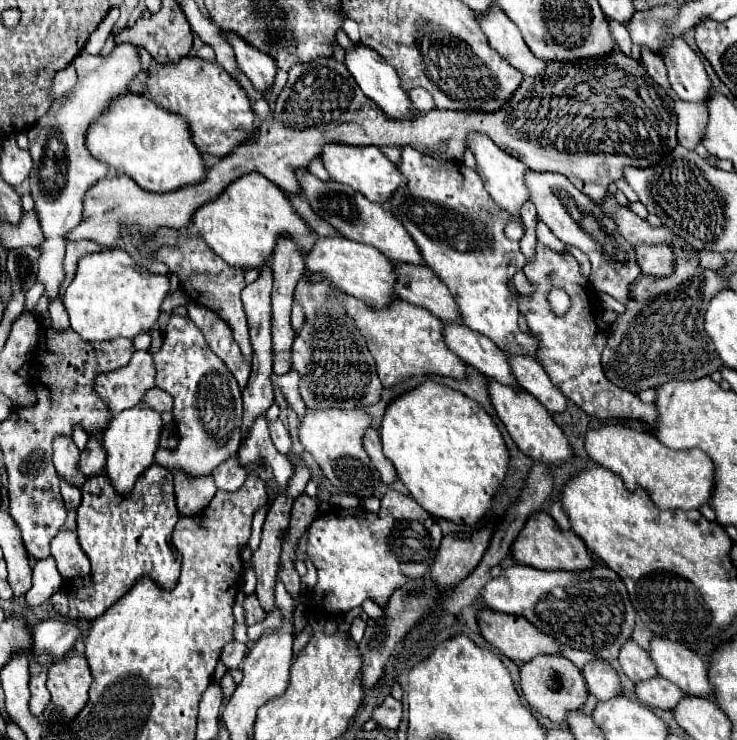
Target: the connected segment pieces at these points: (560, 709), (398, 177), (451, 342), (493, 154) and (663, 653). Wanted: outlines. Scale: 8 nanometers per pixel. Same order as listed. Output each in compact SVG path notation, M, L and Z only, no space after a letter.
M537 656L521 666L521 690L525 700L555 724L565 724L567 712L581 710L587 702L587 684L581 670L565 656Z
M325 144L323 146L323 164L331 178L339 184L347 184L355 188L357 192L363 192L365 198L371 202L387 202L395 190L403 188L407 180L403 180L403 174L399 172L397 164L385 158L381 148L355 148L355 146L345 146L345 144Z
M445 324L445 326L447 326L445 340L449 350L453 350L461 360L477 368L487 378L523 392L523 388L519 386L519 382L511 372L509 356L503 350L499 350L489 338L469 330L463 324Z
M471 134L469 140L467 140L467 146L477 160L477 174L481 176L481 180L485 184L485 190L491 194L491 198L497 202L497 206L503 208L511 216L511 220L505 226L505 234L511 240L521 240L523 234L525 234L523 220L521 220L521 206L529 200L529 190L525 186L525 174L529 172L529 168L521 160L511 158L501 148L497 148L487 136Z
M653 638L649 656L659 670L659 676L671 680L689 696L713 696L709 666L685 644L667 638Z

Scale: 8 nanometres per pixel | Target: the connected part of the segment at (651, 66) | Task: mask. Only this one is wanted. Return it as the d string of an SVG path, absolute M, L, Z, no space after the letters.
M643 48L643 50L641 50L641 60L643 60L645 70L649 72L649 76L651 76L657 84L661 84L665 90L669 90L671 84L669 84L669 80L667 80L667 68L665 68L665 64L663 64L663 58L657 56L657 54L653 54L649 48Z

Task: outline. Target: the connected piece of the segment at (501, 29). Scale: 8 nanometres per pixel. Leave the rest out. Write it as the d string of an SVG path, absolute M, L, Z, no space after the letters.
M493 6L487 14L477 14L479 26L489 38L491 48L495 48L511 66L521 70L525 76L543 76L545 60L533 56L527 48L519 28L509 16L501 12L499 6Z

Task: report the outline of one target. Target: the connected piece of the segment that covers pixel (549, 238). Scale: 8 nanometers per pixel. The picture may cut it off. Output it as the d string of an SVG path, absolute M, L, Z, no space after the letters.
M541 220L537 222L537 240L539 240L541 244L545 244L545 246L551 246L553 250L557 250L557 252L561 252L561 254L567 254L567 246L565 246L561 240L557 240Z

